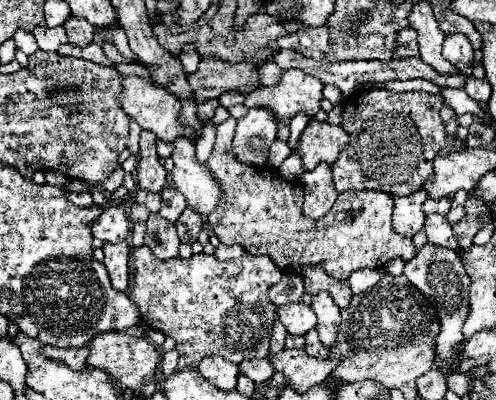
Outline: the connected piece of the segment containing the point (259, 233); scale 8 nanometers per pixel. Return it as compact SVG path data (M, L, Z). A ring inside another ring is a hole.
M234 117L218 125L216 143L208 159L208 167L224 191L224 205L210 213L208 221L224 245L238 243L250 255L268 255L284 273L298 275L314 265L338 279L348 279L358 269L378 269L394 257L410 261L416 255L412 239L394 233L390 225L394 201L388 193L342 193L322 221L312 221L302 213L304 189L300 183L282 179L274 167L250 167L234 157L234 129Z

